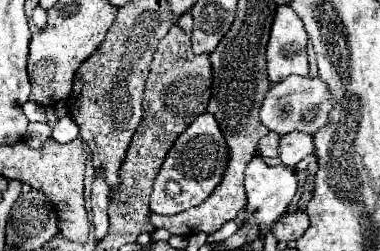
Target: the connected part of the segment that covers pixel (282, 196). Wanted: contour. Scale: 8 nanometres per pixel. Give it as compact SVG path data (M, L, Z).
M254 157L246 171L244 171L244 187L246 187L246 199L248 199L248 225L274 225L276 219L280 219L286 213L288 203L292 201L298 181L296 181L296 171L288 169L284 165L268 167L262 157Z

